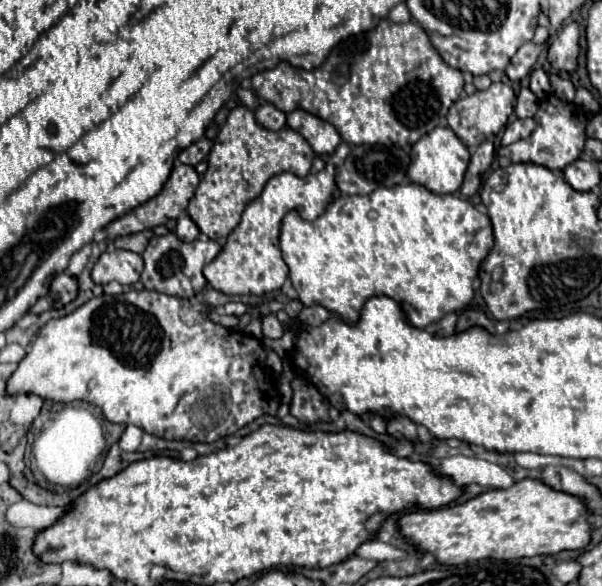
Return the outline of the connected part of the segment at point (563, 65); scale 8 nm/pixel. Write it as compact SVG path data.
M571 22L561 30L561 34L557 34L551 40L547 60L559 72L573 72L577 68L577 56L579 56L579 24Z

